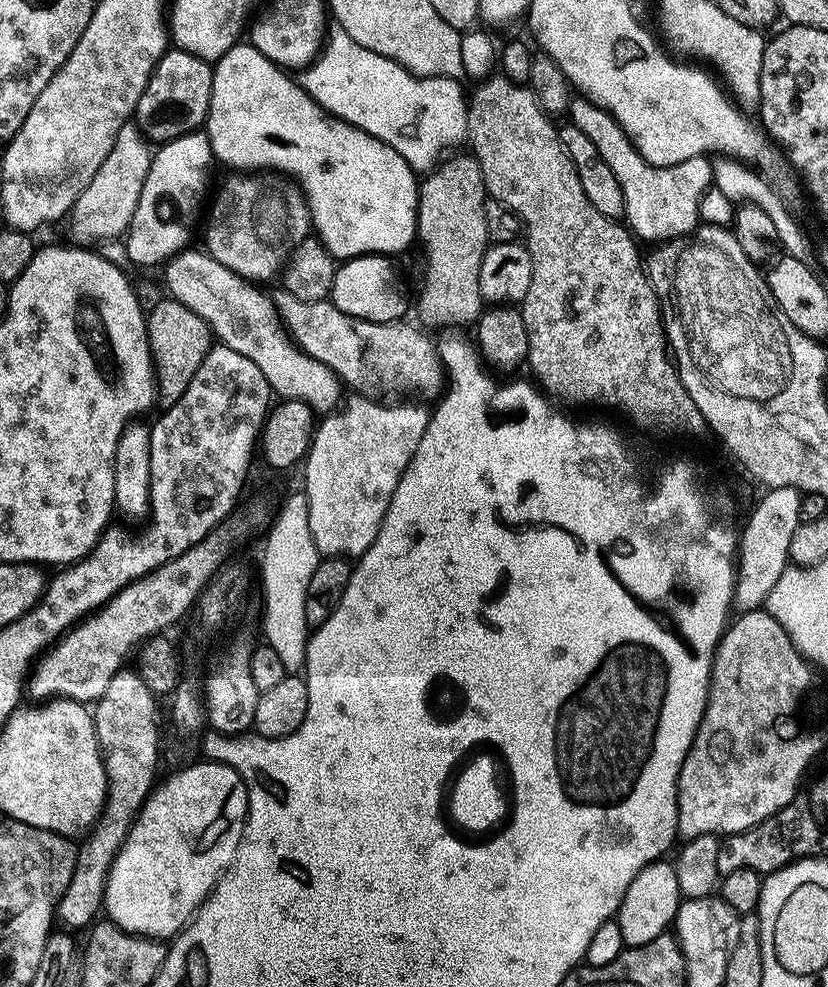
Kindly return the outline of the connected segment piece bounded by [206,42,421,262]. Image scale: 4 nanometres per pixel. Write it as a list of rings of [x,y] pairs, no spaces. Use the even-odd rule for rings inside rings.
[[[248,42],[239,43],[220,59],[214,68],[214,94],[206,125],[215,159],[240,174],[279,174],[298,182],[308,200],[315,235],[337,261],[357,260],[359,256],[392,258],[395,252],[416,244],[421,187],[418,173],[402,154],[378,138],[329,116],[288,76],[285,69],[270,63]]]

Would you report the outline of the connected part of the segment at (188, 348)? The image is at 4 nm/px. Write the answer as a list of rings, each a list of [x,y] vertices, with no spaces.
[[[164,298],[153,311],[152,309],[149,311],[147,317],[148,341],[163,401],[165,398],[168,404],[176,403],[184,396],[198,368],[202,366],[202,362],[213,348],[213,332],[200,316],[171,298]]]

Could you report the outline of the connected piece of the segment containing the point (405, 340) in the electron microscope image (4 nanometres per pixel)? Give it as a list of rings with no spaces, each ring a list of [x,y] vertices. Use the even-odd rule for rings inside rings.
[[[277,292],[275,306],[295,346],[328,367],[349,389],[361,388],[364,391],[361,393],[376,394],[372,392],[383,385],[402,392],[412,392],[417,388],[426,399],[432,401],[441,395],[446,384],[446,369],[440,362],[437,345],[431,344],[419,327],[411,328],[405,322],[375,324],[342,314],[342,310],[328,300],[302,302],[289,292]]]

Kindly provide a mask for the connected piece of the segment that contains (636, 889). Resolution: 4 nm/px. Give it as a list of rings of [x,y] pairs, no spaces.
[[[675,863],[648,864],[646,870],[642,870],[642,874],[634,878],[634,882],[630,882],[630,890],[626,890],[622,906],[614,917],[616,924],[622,930],[625,949],[650,946],[654,938],[665,935],[675,925],[681,903]]]

